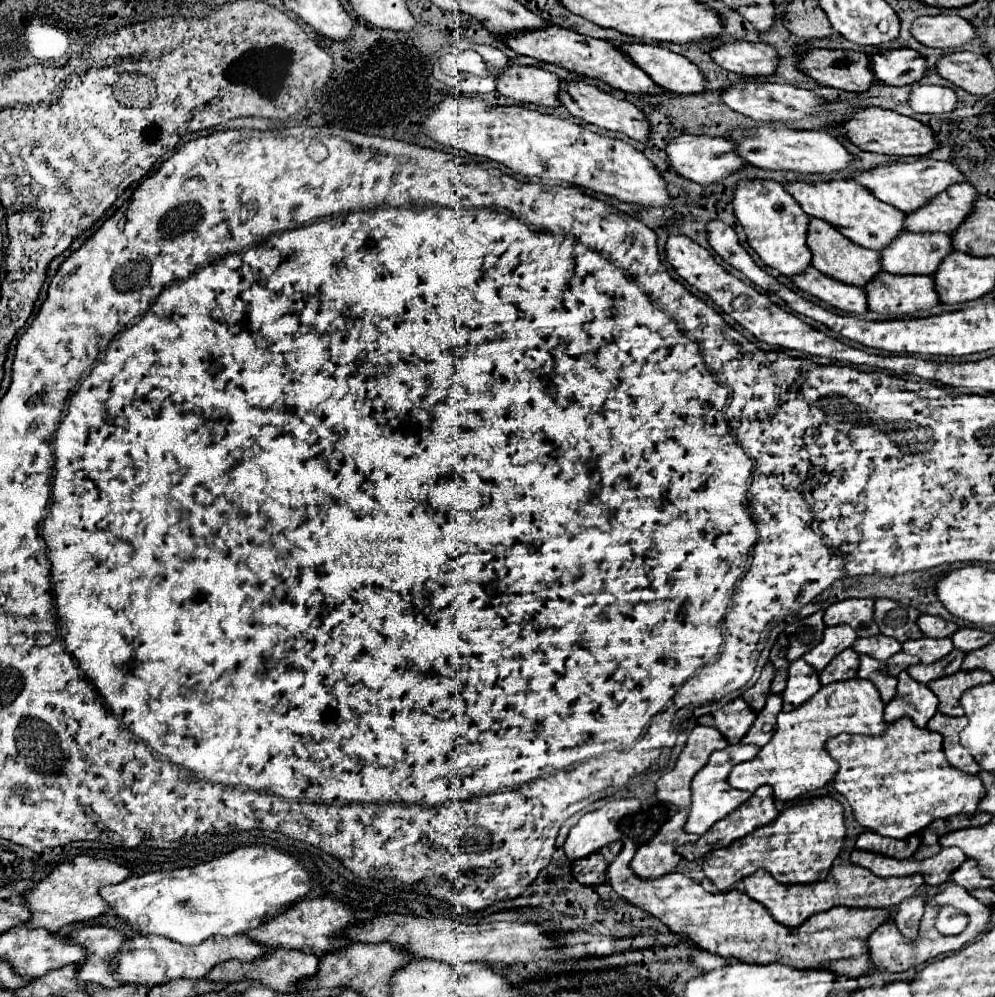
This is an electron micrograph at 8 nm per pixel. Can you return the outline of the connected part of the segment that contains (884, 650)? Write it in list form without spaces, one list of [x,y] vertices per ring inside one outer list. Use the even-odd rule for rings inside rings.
[[[874,636],[874,638],[858,638],[852,644],[852,650],[858,654],[868,654],[876,660],[888,660],[896,652],[902,650],[902,644],[898,640],[892,640],[890,636]]]

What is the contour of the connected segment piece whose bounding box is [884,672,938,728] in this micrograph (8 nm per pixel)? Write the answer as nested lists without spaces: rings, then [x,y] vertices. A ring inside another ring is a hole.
[[[902,672],[902,676],[898,676],[896,698],[886,704],[884,716],[888,724],[908,716],[918,728],[926,728],[926,722],[936,714],[936,710],[938,710],[936,694],[926,684],[912,680],[908,672]]]

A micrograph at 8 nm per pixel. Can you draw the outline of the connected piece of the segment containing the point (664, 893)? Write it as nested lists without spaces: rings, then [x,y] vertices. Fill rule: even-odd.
[[[624,840],[624,846],[616,860],[608,866],[610,886],[618,896],[630,904],[646,910],[648,914],[660,918],[674,934],[690,938],[698,948],[732,956],[740,962],[780,962],[794,964],[796,968],[824,968],[836,974],[848,974],[858,978],[866,974],[872,964],[866,952],[866,940],[874,932],[876,924],[888,920],[888,912],[874,912],[870,908],[832,908],[830,912],[820,912],[806,920],[802,928],[782,928],[768,912],[745,893],[732,890],[726,894],[710,894],[704,888],[680,872],[670,872],[658,880],[640,880],[630,868],[636,844]]]

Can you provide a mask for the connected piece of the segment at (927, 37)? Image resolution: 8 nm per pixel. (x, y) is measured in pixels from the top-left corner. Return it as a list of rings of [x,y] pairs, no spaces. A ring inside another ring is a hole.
[[[918,16],[910,34],[928,48],[954,48],[964,46],[974,36],[974,26],[960,16]]]

